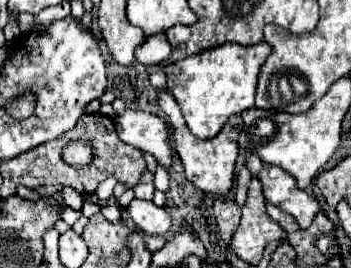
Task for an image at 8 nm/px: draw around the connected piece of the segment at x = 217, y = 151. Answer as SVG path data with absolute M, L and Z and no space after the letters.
M161 89L157 91L157 103L159 107L163 109L163 113L167 115L169 119L169 125L171 125L171 133L173 133L173 143L175 143L175 149L177 149L177 155L181 157L181 163L185 167L185 175L187 179L203 189L203 191L211 191L215 195L227 195L233 187L233 169L235 169L235 161L237 161L239 153L238 138L241 133L241 117L231 117L221 133L217 137L213 137L211 141L203 141L203 139L197 139L185 125L185 119L183 119L183 113L175 101L175 97L171 95L171 91L167 89Z

